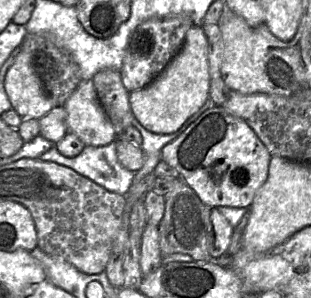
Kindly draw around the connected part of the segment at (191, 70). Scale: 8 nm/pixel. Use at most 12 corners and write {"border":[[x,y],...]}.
{"border":[[202,26],[147,87],[130,92],[133,116],[174,133],[209,99]]}

